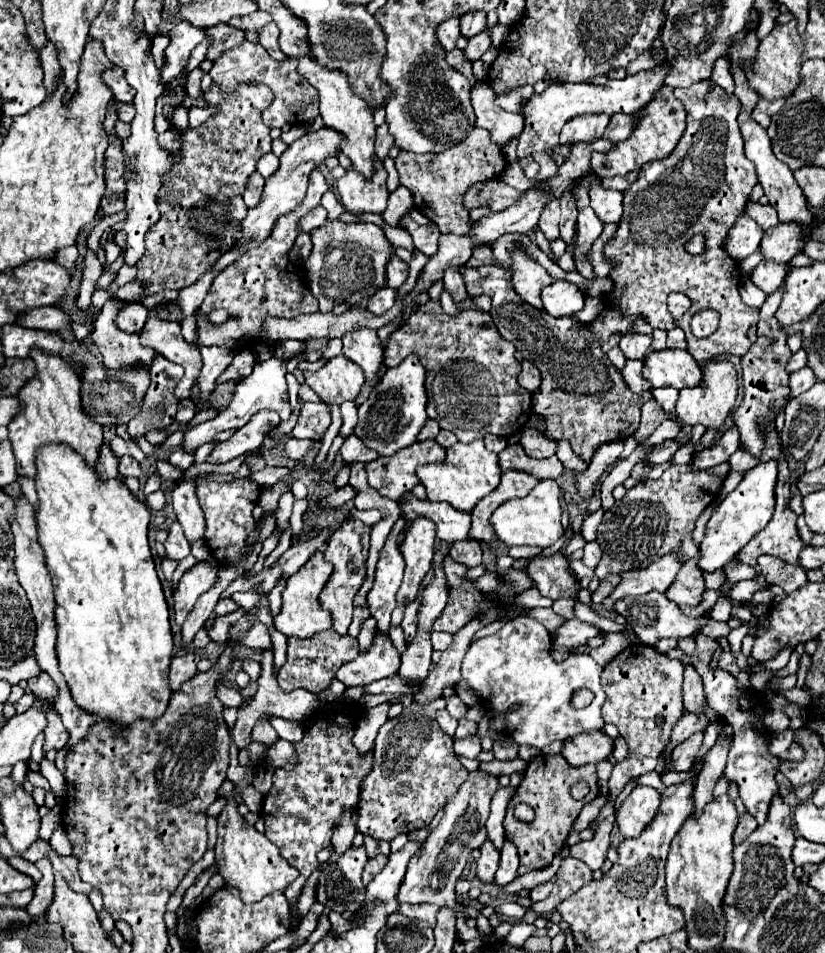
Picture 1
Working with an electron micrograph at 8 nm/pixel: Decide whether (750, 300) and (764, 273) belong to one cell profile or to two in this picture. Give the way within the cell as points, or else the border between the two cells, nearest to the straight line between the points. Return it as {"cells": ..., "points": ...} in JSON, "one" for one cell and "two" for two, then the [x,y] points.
{"cells":"two","points":[[749,275],[750,279],[761,290],[763,290],[763,292],[765,292],[768,295]]}

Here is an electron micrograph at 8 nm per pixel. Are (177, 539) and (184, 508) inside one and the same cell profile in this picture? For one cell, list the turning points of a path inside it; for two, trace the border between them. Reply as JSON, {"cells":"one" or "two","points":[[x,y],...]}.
{"cells":"two","points":[[177,519],[178,523],[181,523],[181,526],[185,531],[185,538],[187,538],[187,540],[189,540],[190,543]]}

